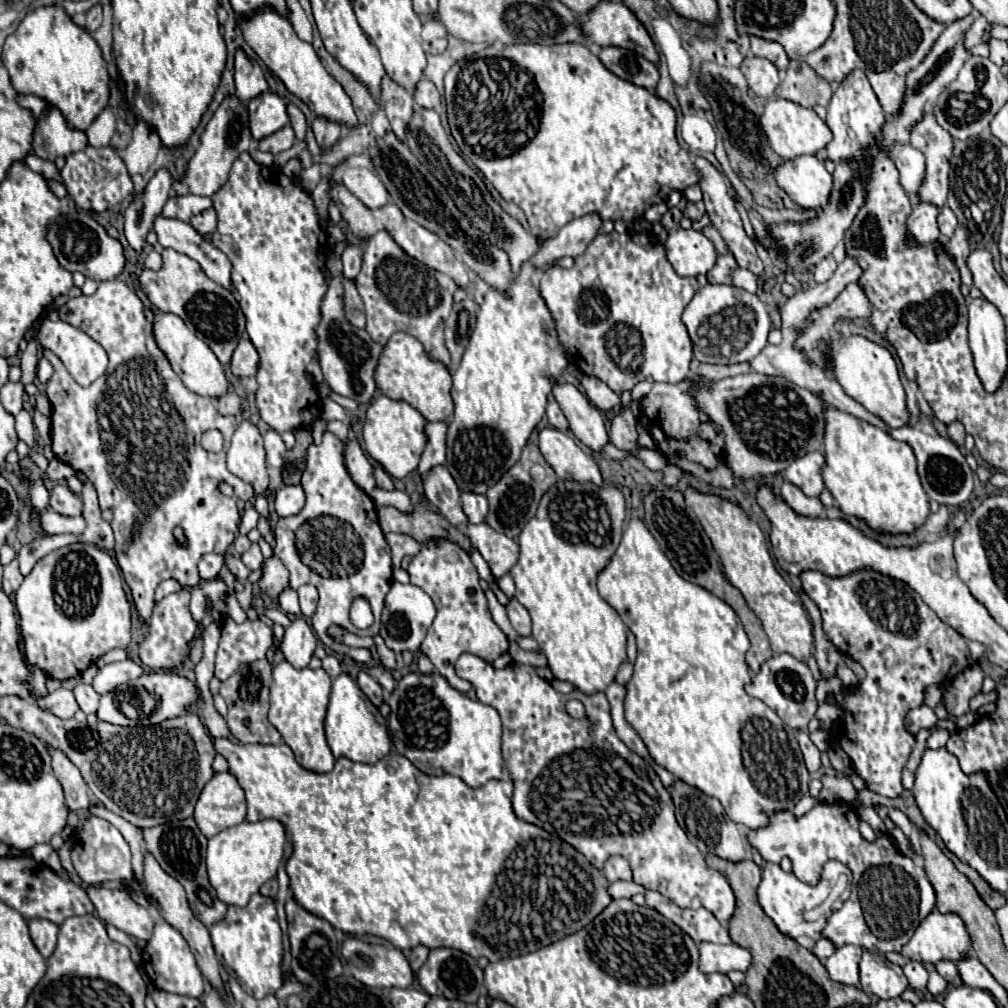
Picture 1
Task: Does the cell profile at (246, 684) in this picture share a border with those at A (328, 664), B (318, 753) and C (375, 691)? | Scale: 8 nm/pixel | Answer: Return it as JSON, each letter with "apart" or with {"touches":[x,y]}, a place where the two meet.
{"A":"apart","B":{"touches":[268,707]},"C":"apart"}

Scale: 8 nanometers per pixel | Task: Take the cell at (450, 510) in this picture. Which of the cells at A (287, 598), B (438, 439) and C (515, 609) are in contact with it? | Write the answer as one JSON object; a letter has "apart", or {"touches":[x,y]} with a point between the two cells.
{"A":"apart","B":{"touches":[431,469]},"C":"apart"}

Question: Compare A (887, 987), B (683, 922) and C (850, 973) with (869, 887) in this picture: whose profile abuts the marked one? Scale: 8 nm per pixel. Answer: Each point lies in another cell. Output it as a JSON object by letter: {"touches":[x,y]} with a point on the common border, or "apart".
{"A":{"touches":[873,952]},"B":"apart","C":{"touches":[851,944]}}

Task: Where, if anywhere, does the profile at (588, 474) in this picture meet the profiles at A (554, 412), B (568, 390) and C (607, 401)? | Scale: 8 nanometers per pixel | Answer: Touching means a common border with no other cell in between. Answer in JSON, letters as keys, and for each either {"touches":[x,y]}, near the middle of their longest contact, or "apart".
{"A":{"touches":[559,429]},"B":{"touches":[581,445]},"C":"apart"}

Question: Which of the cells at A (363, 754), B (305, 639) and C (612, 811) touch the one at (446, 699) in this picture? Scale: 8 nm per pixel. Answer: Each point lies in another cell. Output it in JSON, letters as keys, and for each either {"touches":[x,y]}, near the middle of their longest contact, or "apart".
{"A":{"touches":[389,734]},"B":"apart","C":{"touches":[502,728]}}

